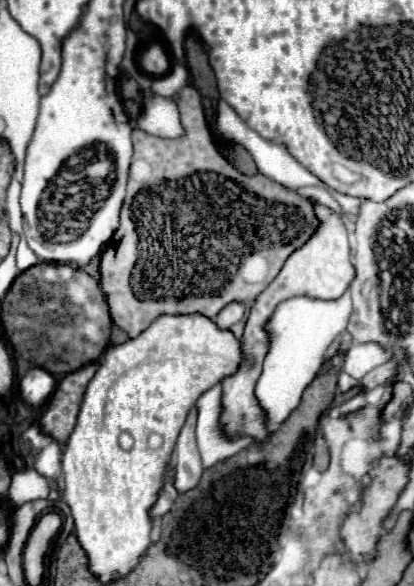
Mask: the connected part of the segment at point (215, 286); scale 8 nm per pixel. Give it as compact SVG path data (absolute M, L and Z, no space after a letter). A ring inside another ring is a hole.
M193 85L181 89L177 105L185 127L183 137L159 139L145 131L133 131L135 153L127 195L121 207L121 225L101 257L101 289L107 297L113 323L129 333L129 337L137 337L163 313L203 313L213 319L231 301L251 303L277 277L285 259L297 251L297 247L303 247L309 241L309 235L317 231L317 215L313 215L311 199L267 179L261 173L239 173L217 151L205 121L201 95Z

